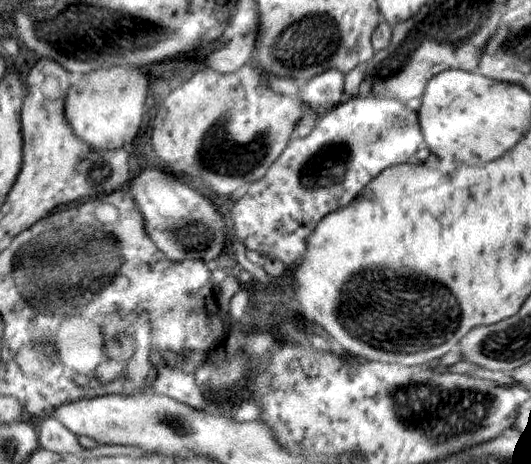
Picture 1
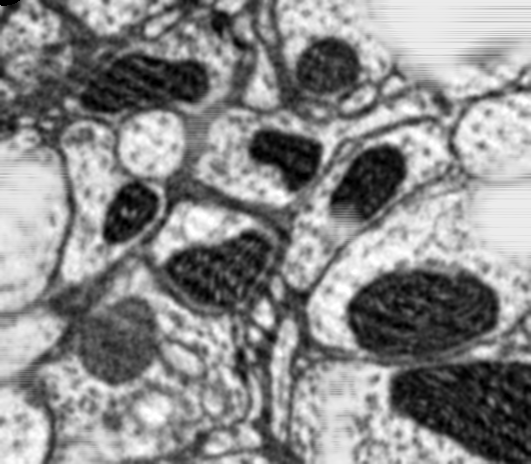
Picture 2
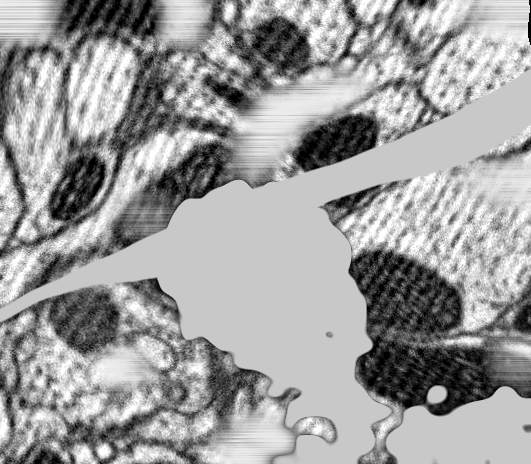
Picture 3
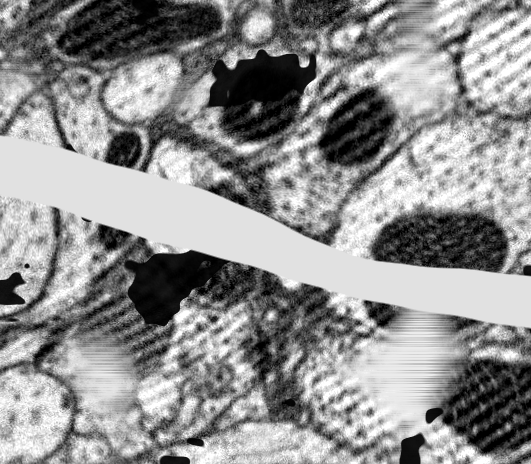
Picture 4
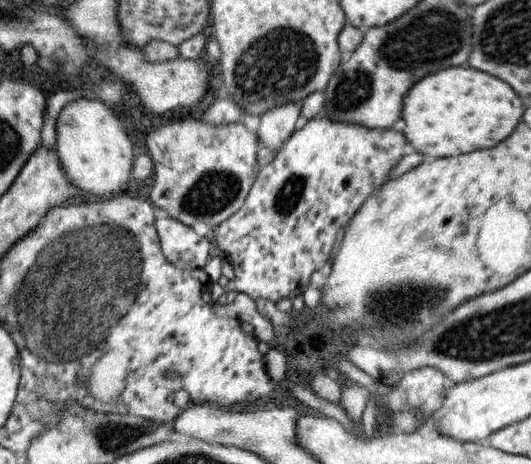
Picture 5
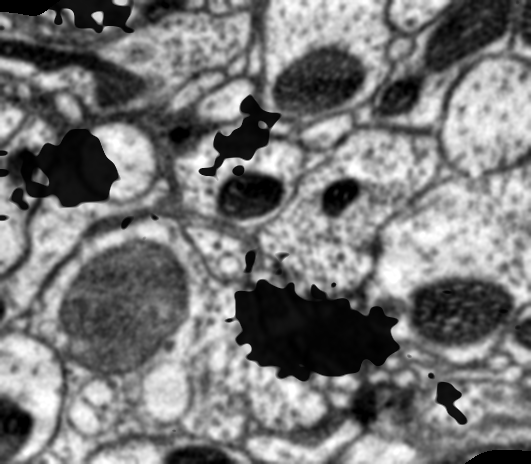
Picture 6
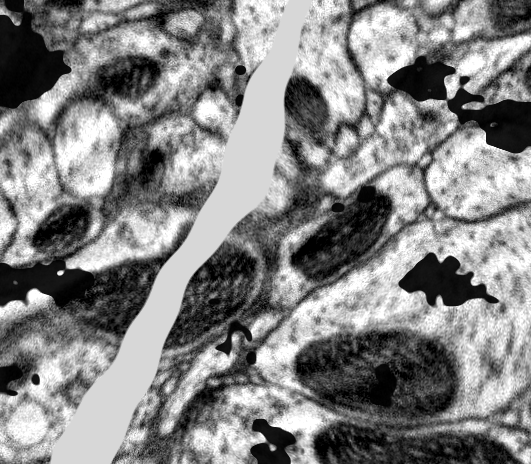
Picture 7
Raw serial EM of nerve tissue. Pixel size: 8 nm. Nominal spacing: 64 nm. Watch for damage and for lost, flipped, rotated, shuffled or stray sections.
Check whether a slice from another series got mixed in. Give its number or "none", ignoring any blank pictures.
none

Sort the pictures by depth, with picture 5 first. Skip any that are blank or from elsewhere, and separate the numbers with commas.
5, 6, 1, 4, 2, 3, 7

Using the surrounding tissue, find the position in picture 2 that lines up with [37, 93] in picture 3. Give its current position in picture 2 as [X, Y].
[93, 134]

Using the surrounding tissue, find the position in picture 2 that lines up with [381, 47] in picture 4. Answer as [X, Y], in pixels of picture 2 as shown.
[385, 121]

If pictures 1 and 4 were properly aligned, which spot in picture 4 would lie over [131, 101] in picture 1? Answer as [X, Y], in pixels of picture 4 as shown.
[156, 87]

